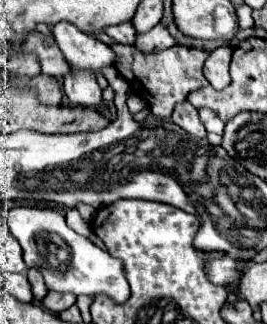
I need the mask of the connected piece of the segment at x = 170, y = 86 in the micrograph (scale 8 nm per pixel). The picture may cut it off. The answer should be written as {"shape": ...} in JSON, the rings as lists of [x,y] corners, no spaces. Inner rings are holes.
{"shape":[[[98,31],[94,37],[100,41],[106,41],[114,49],[114,53],[116,53],[114,65],[116,65],[118,73],[128,81],[128,85],[134,89],[134,93],[146,101],[150,111],[160,119],[170,119],[174,107],[178,103],[186,101],[190,91],[196,91],[196,89],[208,85],[204,79],[204,73],[202,73],[202,63],[208,53],[202,49],[188,49],[182,45],[174,45],[166,51],[146,55],[146,53],[140,53],[138,49],[134,49],[132,45],[114,43],[114,39],[110,39],[104,31]]]}

